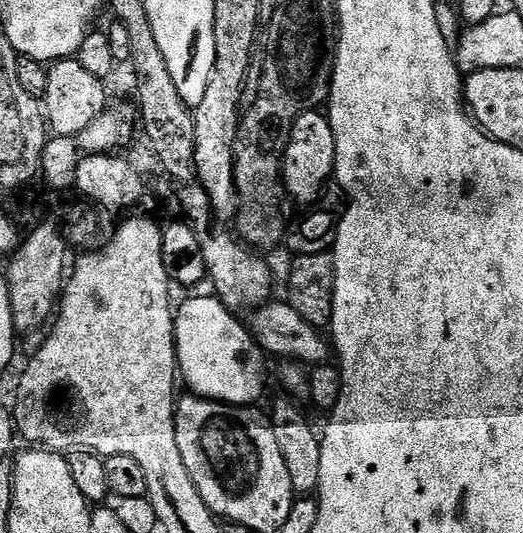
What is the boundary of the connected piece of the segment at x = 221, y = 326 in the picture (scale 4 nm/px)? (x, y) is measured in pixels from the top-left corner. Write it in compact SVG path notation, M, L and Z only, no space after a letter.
M214 296L192 297L179 308L174 320L174 339L177 345L179 374L184 377L187 387L199 398L214 399L234 406L253 406L264 391L264 361L266 354L255 341L250 329L240 323L229 308Z

